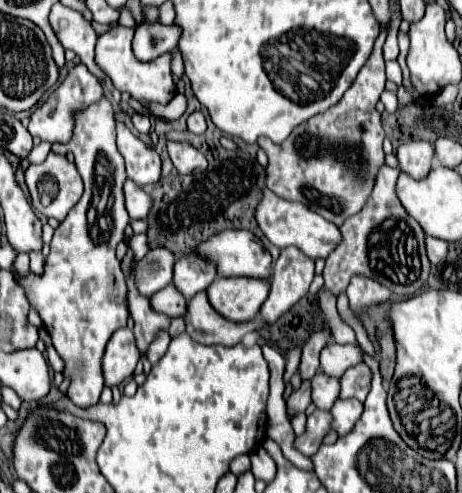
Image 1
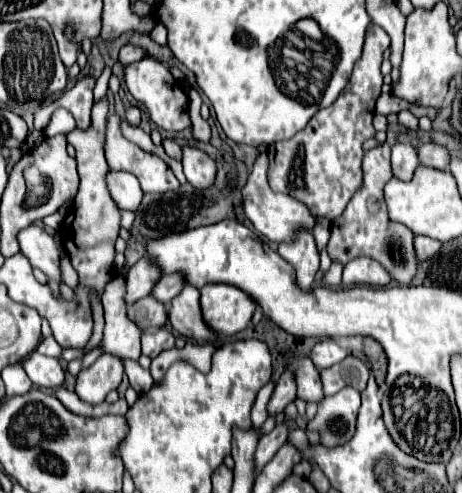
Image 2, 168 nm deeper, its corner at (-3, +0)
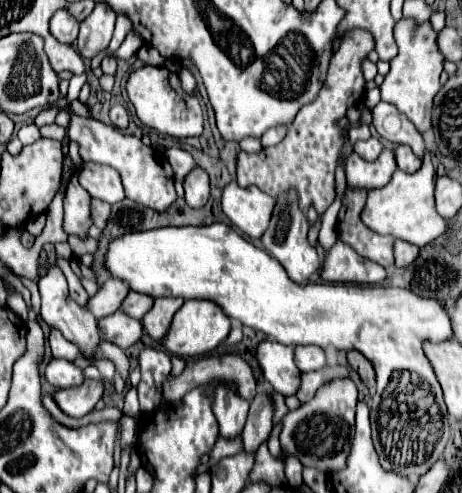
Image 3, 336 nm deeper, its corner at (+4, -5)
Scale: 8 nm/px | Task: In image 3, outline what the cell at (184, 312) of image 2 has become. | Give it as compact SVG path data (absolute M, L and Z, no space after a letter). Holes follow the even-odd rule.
M156 299L154 307L144 315L142 323L144 323L144 331L156 339L162 341L170 329L172 317L174 313L182 307L182 299Z

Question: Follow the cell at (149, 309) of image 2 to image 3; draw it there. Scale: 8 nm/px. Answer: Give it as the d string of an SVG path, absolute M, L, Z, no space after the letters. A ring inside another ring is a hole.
M116 311L104 319L100 319L100 329L108 341L118 345L120 349L126 349L142 339L144 325L138 319L132 319L130 315L124 315L124 311Z

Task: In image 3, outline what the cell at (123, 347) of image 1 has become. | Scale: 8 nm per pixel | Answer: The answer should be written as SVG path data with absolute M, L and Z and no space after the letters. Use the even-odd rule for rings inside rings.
M86 379L80 387L70 387L64 391L58 389L54 393L54 399L64 413L68 413L72 417L82 417L96 407L96 403L102 399L102 395L104 395L104 383Z

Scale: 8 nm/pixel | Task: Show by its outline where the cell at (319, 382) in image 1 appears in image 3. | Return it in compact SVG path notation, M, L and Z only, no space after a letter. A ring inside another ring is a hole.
M262 341L258 345L258 361L266 381L282 395L296 395L300 389L300 369L294 363L294 347L278 341Z

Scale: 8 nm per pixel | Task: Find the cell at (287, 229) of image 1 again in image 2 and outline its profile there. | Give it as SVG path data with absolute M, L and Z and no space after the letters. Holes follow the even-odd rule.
M261 154L255 160L253 172L249 174L249 180L243 186L241 194L245 216L251 220L253 228L263 236L267 236L271 242L289 242L293 238L293 232L299 230L299 226L307 226L307 230L313 230L315 226L315 216L309 214L303 202L291 198L289 194L275 194L267 184L267 154Z

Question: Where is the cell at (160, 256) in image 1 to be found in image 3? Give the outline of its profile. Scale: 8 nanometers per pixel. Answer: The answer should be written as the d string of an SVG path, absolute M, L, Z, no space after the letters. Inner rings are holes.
M108 279L104 285L98 287L98 293L90 299L88 303L90 313L98 319L112 315L114 311L120 309L120 303L128 293L130 293L128 283L120 283L120 279Z

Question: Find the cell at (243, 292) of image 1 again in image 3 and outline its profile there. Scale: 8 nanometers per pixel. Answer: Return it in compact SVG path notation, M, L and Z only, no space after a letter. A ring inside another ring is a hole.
M194 299L194 301L184 301L184 305L178 309L162 345L172 355L192 359L192 357L200 357L204 353L214 351L228 337L228 333L230 333L230 319L224 315L224 311L220 311L220 307L216 307L216 303L212 301Z

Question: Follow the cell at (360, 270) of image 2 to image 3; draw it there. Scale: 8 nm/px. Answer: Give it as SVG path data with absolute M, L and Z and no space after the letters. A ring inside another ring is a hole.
M342 241L330 249L324 261L322 279L328 283L358 283L358 285L376 285L386 279L386 269L360 257L352 247Z

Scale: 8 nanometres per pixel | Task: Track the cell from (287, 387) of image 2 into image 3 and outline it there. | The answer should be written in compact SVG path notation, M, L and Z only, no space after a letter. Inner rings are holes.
M260 389L250 403L248 421L242 433L244 449L256 451L262 441L268 439L272 431L272 399L268 399L268 389Z

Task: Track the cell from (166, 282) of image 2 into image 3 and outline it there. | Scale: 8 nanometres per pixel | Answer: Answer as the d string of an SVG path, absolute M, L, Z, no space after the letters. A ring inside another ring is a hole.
M130 291L122 303L122 311L128 313L130 317L142 319L152 309L152 303L154 303L154 299L150 295L140 295L140 293Z

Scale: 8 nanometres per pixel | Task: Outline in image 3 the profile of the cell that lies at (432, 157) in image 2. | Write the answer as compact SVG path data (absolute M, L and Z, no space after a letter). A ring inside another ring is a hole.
M400 145L394 153L396 153L398 169L402 169L402 171L406 171L406 173L414 173L414 171L418 171L418 169L422 167L422 159L420 159L420 157L416 157L416 155L412 153L412 149L410 149L410 147Z

